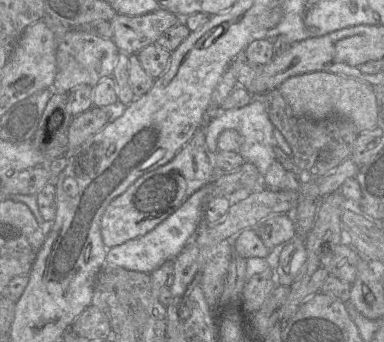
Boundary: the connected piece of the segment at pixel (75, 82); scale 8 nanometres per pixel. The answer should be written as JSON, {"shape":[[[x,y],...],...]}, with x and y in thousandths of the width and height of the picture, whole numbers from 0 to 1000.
{"shape":[[[185,85],[154,120],[146,140],[148,213],[135,272],[174,272],[206,249],[245,254],[292,219],[310,143],[292,114],[273,114],[208,85]]]}

